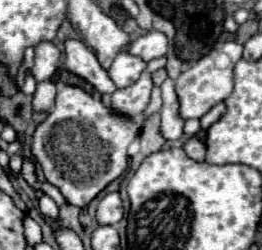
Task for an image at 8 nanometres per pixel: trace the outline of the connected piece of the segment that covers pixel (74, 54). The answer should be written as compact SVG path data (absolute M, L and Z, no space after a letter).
M66 40L64 48L66 48L64 64L72 74L88 80L100 94L116 90L108 72L98 64L94 52L82 40Z

